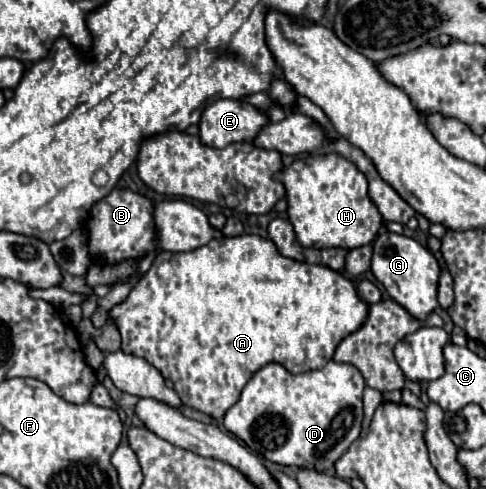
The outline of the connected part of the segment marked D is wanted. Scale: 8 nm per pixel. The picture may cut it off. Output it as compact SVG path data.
M331 360L325 368L303 374L291 374L281 364L267 364L249 380L239 402L225 414L225 428L269 462L329 472L333 464L347 452L349 444L359 438L363 420L363 390L363 376L351 364L337 364Z

